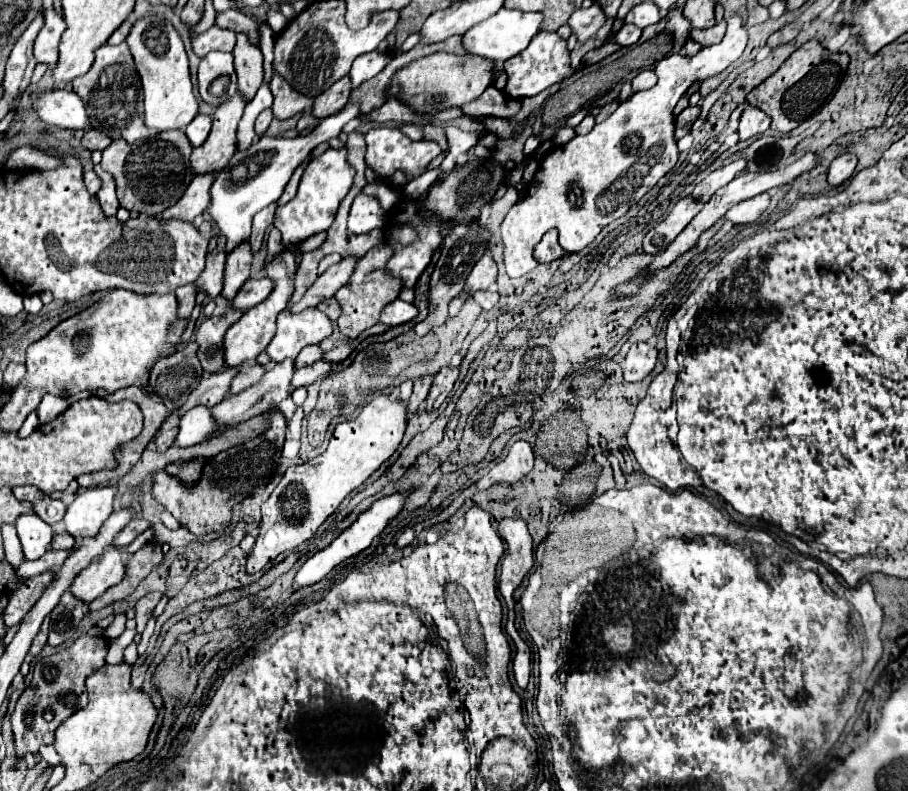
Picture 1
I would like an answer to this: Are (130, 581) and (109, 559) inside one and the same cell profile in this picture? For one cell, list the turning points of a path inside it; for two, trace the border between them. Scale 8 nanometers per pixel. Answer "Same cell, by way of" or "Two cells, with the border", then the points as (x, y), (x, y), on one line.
Two cells, with the border (94, 601), (97, 597), (104, 595), (105, 591), (108, 591), (113, 585), (117, 585), (117, 583), (123, 580), (123, 577), (126, 575), (126, 564)

